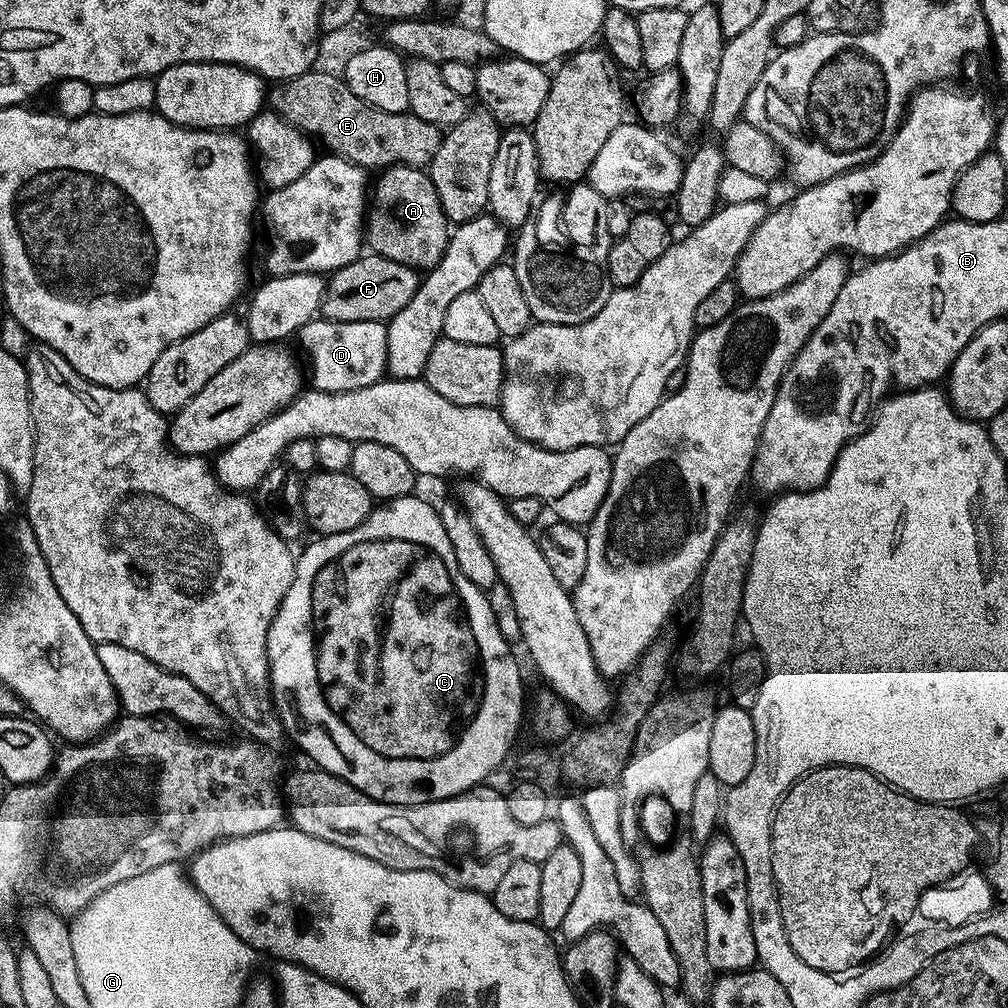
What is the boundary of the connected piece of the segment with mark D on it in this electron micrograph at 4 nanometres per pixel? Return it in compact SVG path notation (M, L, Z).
M313 318L300 329L298 339L312 367L311 387L318 392L349 392L375 384L385 375L388 329L381 321L334 322Z

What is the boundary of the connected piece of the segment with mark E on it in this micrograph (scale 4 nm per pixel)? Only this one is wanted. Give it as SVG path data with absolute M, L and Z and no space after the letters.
M311 68L286 83L277 84L280 85L274 89L271 87L268 92L268 104L273 111L317 141L322 140L331 153L363 168L385 168L394 164L428 166L440 145L442 132L435 124L424 122L409 111L378 110L358 98L341 75Z

